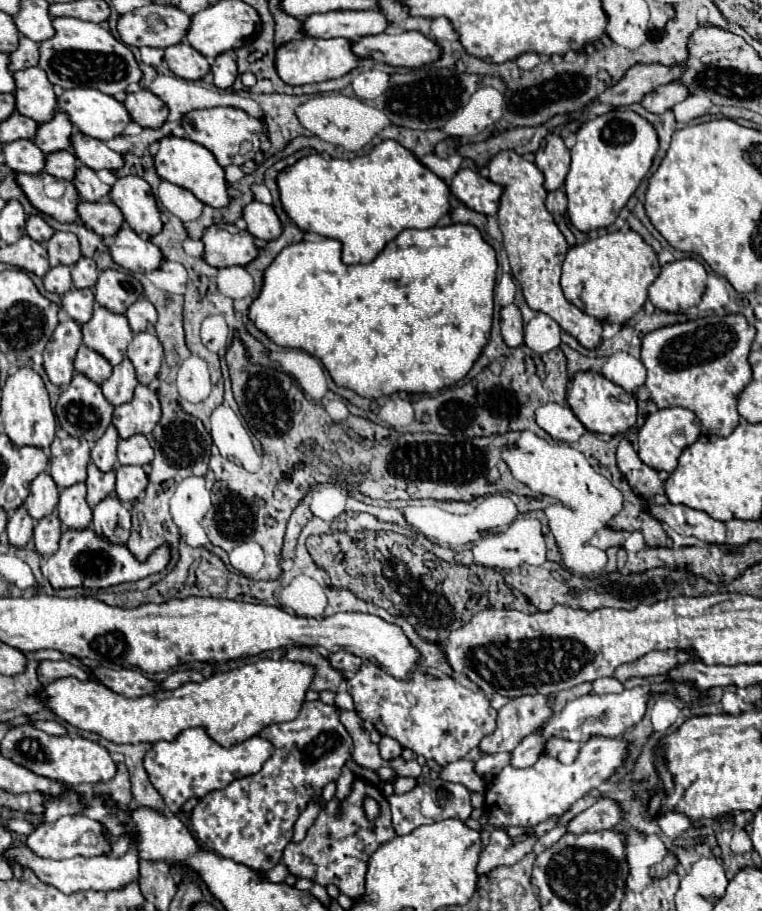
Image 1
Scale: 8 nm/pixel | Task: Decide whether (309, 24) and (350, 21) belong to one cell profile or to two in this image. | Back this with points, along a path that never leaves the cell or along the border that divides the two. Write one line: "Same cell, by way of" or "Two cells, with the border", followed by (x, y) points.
Same cell, by way of (326, 22)

